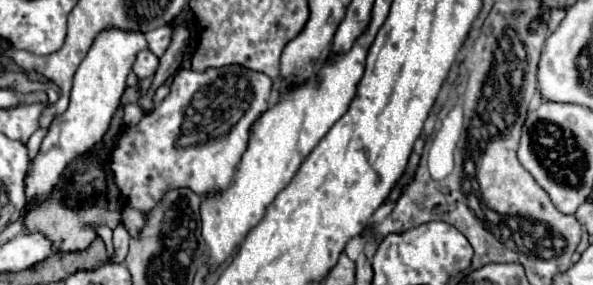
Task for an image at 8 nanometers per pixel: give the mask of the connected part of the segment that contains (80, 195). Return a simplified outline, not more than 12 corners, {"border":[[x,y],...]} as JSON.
{"border":[[92,151],[68,165],[54,193],[24,215],[54,251],[88,249],[88,225],[114,229],[106,177]]}

